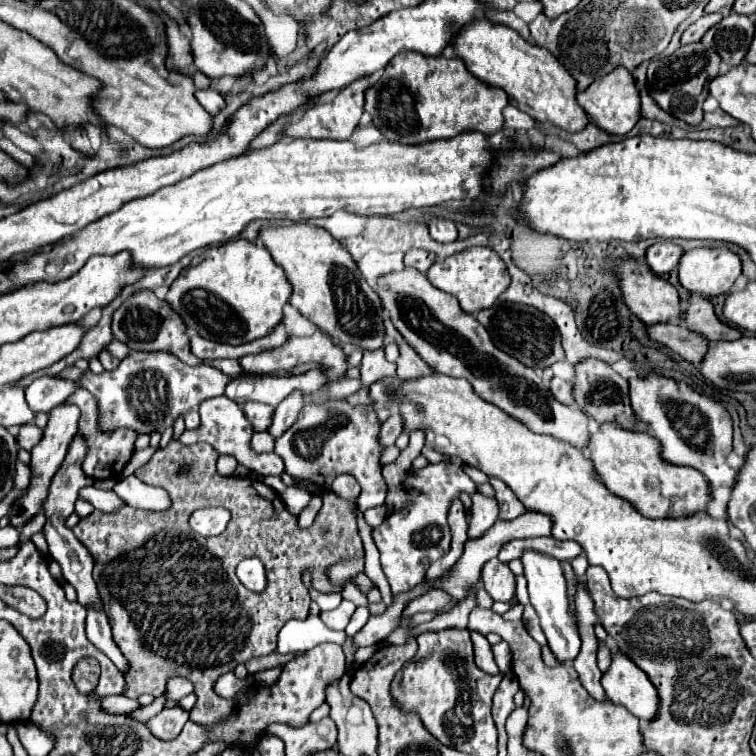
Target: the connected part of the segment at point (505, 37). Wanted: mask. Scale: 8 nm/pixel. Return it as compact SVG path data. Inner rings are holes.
M479 18L479 20L463 26L463 30L459 30L459 36L455 36L455 44L451 44L451 46L455 50L455 56L461 56L461 60L465 62L467 70L473 76L477 76L479 80L483 80L495 88L505 90L509 96L509 104L519 108L521 112L529 114L533 120L545 122L545 124L549 122L567 132L579 132L581 128L585 128L589 124L585 110L579 110L581 106L575 100L575 78L555 60L555 56L547 48L529 44L513 28L509 28L505 24L495 24L487 18Z

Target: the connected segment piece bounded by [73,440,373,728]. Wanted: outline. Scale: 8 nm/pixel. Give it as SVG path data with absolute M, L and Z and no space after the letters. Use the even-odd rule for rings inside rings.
M171 440L167 448L159 448L145 466L135 470L135 476L141 482L149 486L161 486L169 492L173 502L169 510L149 512L131 506L123 506L115 514L103 514L101 510L95 510L87 518L81 518L79 524L73 528L75 536L85 544L85 548L95 560L93 574L97 590L103 598L103 608L113 628L115 644L119 646L119 650L123 650L123 656L129 662L129 670L127 674L123 674L127 682L125 696L161 696L167 678L189 678L195 684L197 694L197 702L191 708L189 716L191 720L201 722L209 728L228 720L235 710L233 701L226 701L215 694L213 686L217 678L223 672L233 670L239 662L245 662L253 656L271 654L275 650L281 626L291 618L305 620L309 616L311 598L301 582L301 570L305 566L311 570L313 586L317 590L341 593L349 583L357 585L363 594L373 588L373 582L364 573L338 586L327 582L327 566L355 556L361 558L363 554L361 538L357 532L357 502L345 502L329 490L323 494L323 508L319 510L319 520L313 522L311 528L301 528L297 524L297 516L285 508L283 500L275 490L251 478L223 478L217 474L215 464L217 452L209 444L197 442L185 446L177 440ZM181 466L189 468L185 476L177 476ZM209 506L227 508L233 516L227 530L217 538L201 538L193 534L187 522L191 512ZM249 556L257 556L265 564L267 588L263 590L263 594L247 590L243 584L239 584L239 578L235 576L235 566Z

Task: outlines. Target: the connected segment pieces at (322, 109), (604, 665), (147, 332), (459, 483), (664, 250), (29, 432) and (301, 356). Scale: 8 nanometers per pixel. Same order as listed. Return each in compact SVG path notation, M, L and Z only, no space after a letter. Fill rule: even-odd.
M359 78L357 82L353 82L351 86L345 86L343 90L337 92L337 96L331 102L325 104L317 104L313 108L309 108L299 120L293 120L291 124L287 124L283 128L283 136L285 138L315 138L315 140L347 140L353 130L359 124L359 118L363 114L363 98L365 98L365 90L369 88L369 80L367 78Z
M599 642L597 660L599 660L599 670L601 670L601 672L605 672L605 670L609 668L609 664L611 664L611 650L609 650L603 642Z
M139 292L131 300L127 300L115 314L113 314L113 336L121 342L125 342L131 350L141 350L141 352L169 352L175 354L181 362L187 364L201 364L197 356L191 354L189 350L189 338L185 334L185 324L171 310L167 302L161 302L153 292Z
M439 462L429 464L421 470L411 470L403 480L403 490L409 496L407 506L399 512L389 514L383 524L373 530L373 542L381 554L381 568L393 594L415 588L425 578L425 570L429 568L429 564L449 552L449 506L462 492L471 495L478 489L459 464Z
M665 240L665 242L657 242L657 244L649 246L645 252L645 260L647 260L647 266L653 270L653 274L661 276L679 264L681 254L683 252L679 246Z
M23 424L21 430L19 430L19 436L17 436L17 444L25 450L31 450L39 438L43 438L43 430L37 428L35 424Z
M317 330L313 336L307 336L307 338L289 338L285 344L277 346L277 348L269 348L265 352L259 352L259 354L247 354L239 360L241 368L245 372L259 372L259 374L267 374L267 372L273 372L273 370L279 370L279 368L295 368L299 364L305 364L305 362L321 362L325 366L329 366L325 370L325 374L329 376L329 380L341 380L345 378L345 370L347 370L347 362L345 362L345 352L329 338L325 336L321 330Z

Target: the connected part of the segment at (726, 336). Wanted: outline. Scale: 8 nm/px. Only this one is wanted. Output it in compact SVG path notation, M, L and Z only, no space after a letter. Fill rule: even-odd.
M691 296L689 306L685 308L685 326L693 332L705 336L709 342L721 342L721 340L737 340L741 336L739 330L727 326L715 316L713 304L703 296Z

